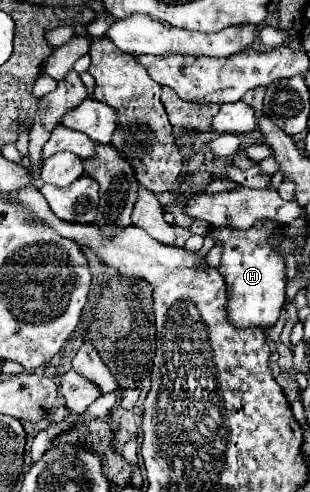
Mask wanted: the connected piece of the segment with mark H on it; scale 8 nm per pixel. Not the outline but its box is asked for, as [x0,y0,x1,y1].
[218,222,286,330]

